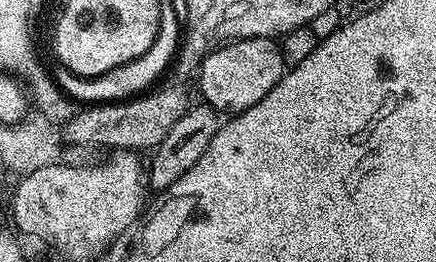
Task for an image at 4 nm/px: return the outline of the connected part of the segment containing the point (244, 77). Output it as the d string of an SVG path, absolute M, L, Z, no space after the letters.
M247 38L246 40L235 40L221 45L220 48L213 49L202 58L199 69L199 80L201 76L200 99L218 114L236 114L259 103L277 85L286 71L285 60L281 56L281 49L276 39Z

